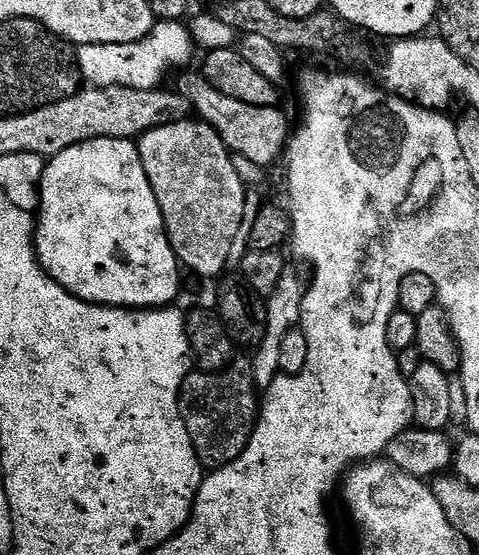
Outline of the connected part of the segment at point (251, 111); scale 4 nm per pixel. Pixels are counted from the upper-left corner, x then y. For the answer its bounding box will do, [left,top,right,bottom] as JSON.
[174,70,290,169]

